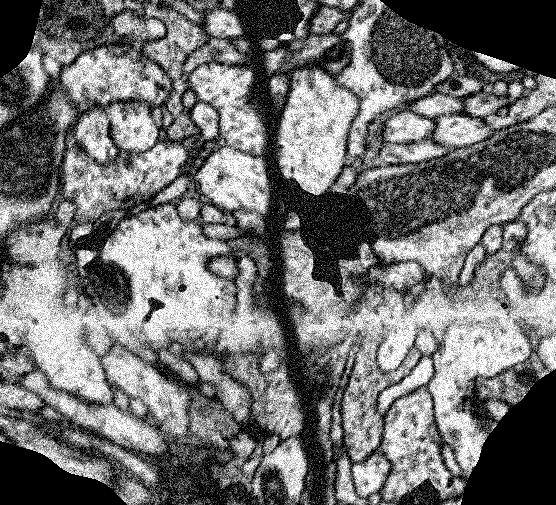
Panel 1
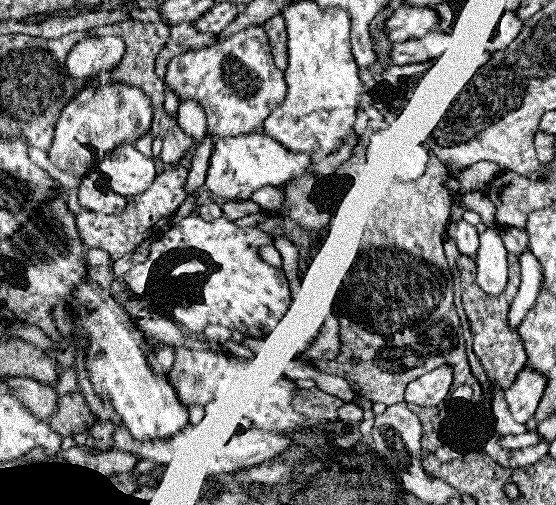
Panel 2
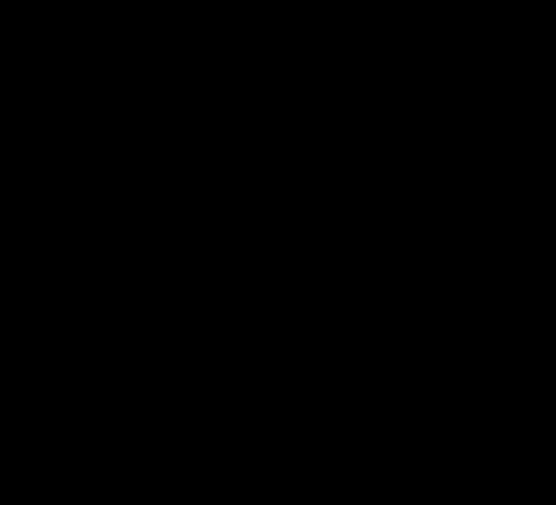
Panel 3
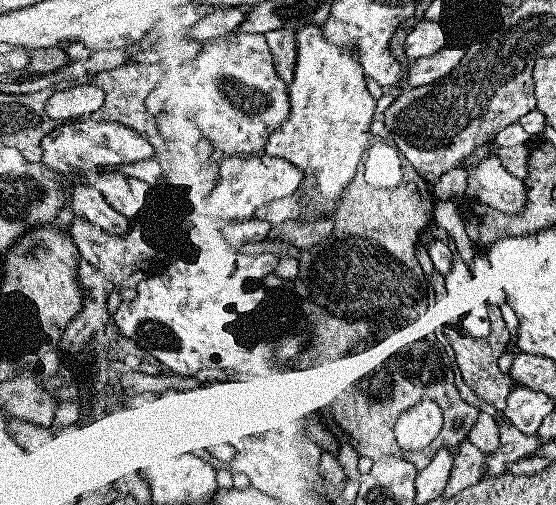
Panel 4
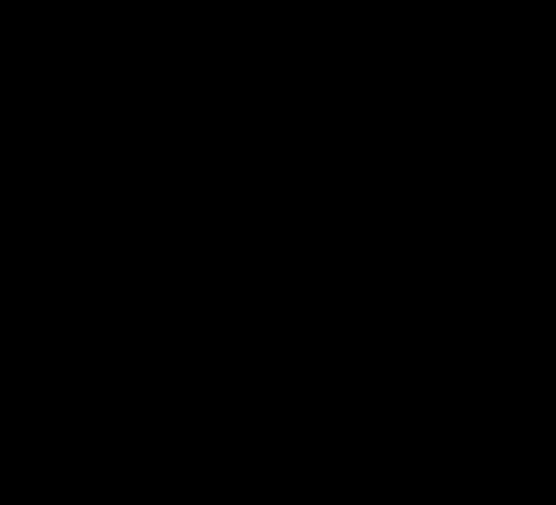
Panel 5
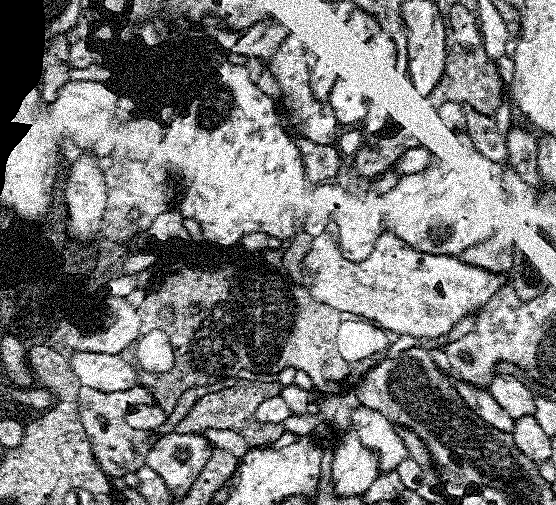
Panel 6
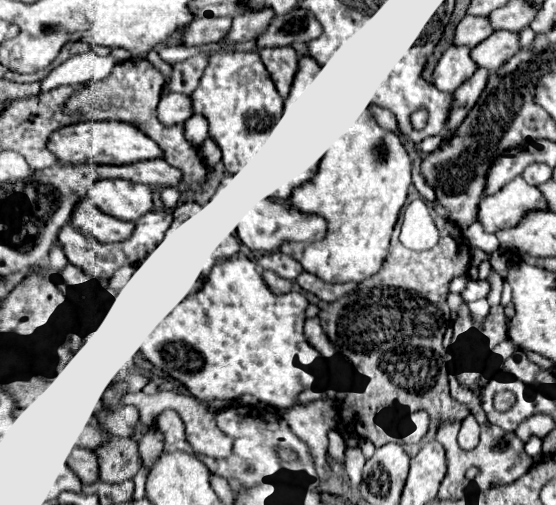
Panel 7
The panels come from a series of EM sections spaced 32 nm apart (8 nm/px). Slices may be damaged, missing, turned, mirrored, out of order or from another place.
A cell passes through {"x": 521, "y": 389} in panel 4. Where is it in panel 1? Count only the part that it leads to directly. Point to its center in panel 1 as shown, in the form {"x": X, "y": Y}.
{"x": 369, "y": 476}

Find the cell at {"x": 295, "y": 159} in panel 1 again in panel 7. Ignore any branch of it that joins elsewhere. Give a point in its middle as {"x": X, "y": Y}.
{"x": 367, "y": 177}

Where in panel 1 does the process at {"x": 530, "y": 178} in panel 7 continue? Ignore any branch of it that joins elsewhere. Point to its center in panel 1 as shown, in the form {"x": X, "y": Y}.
{"x": 493, "y": 238}

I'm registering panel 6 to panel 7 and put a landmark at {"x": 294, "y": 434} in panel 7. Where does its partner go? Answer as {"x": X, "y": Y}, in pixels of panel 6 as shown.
{"x": 156, "y": 216}

